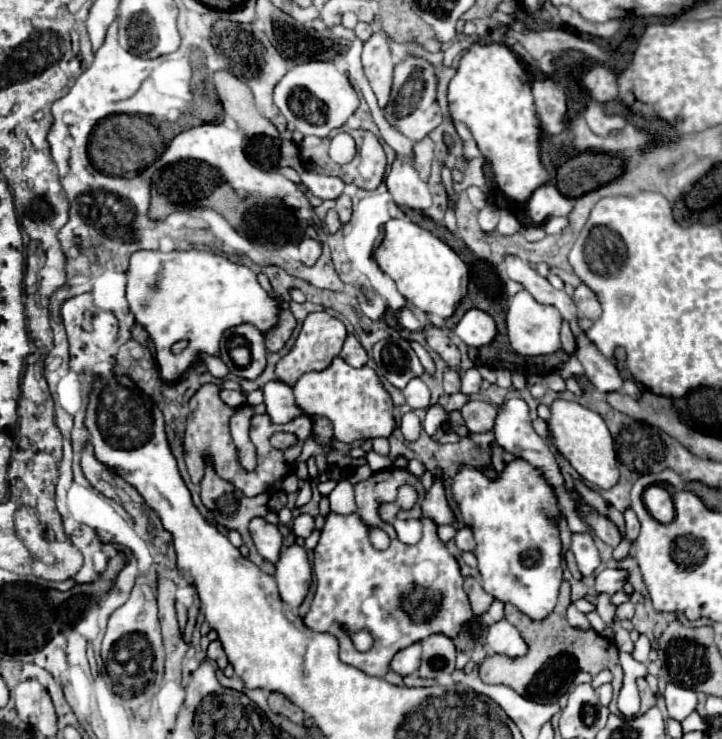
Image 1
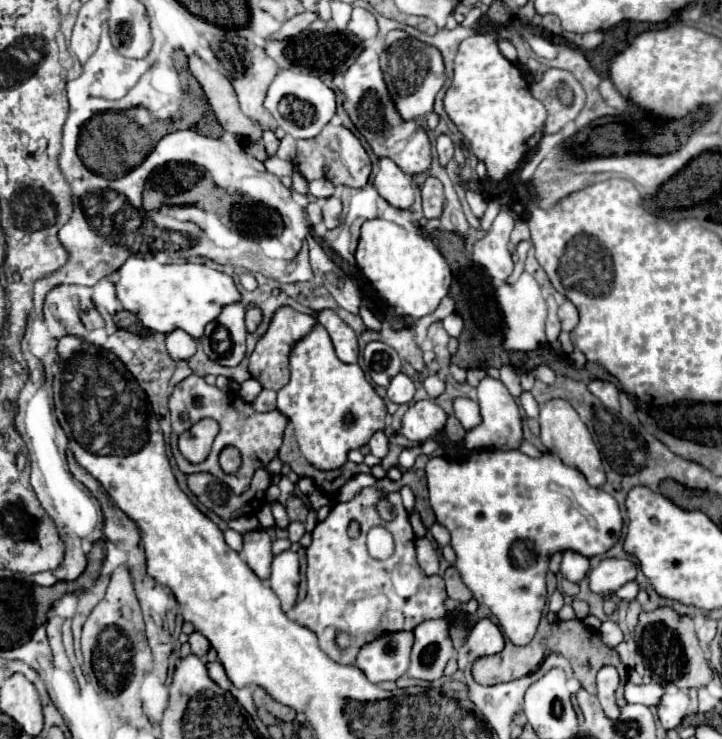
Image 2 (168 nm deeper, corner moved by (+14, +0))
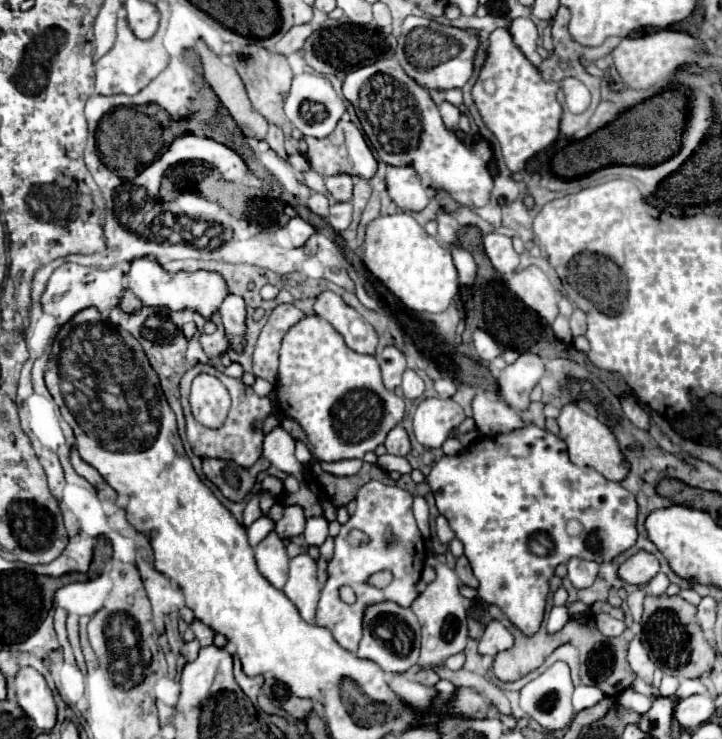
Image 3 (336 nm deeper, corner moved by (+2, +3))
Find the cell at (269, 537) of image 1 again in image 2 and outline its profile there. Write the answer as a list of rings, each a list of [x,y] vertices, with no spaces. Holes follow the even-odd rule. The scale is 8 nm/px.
[[[258,528],[258,530],[244,534],[242,556],[260,580],[268,580],[270,564],[272,564],[274,556],[272,556],[272,540],[270,540],[266,530]]]

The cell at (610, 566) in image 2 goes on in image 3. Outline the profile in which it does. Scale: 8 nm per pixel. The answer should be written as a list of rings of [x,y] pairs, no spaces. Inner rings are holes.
[[[638,551],[618,567],[618,577],[630,585],[646,585],[660,571],[660,563],[652,553]]]

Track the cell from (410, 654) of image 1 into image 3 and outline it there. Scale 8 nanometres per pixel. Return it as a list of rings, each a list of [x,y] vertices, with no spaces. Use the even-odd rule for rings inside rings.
[[[380,603],[366,609],[364,635],[358,647],[358,657],[370,659],[386,673],[404,673],[418,663],[420,655],[420,623],[412,609],[404,609],[396,603]]]

